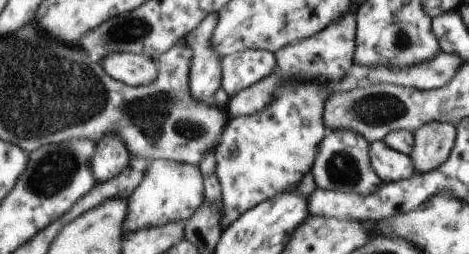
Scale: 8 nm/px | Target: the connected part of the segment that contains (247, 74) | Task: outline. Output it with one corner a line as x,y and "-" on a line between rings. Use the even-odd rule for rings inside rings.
262,49
245,51
222,57
221,87
229,97
236,96
252,84
270,76
276,68
275,53

